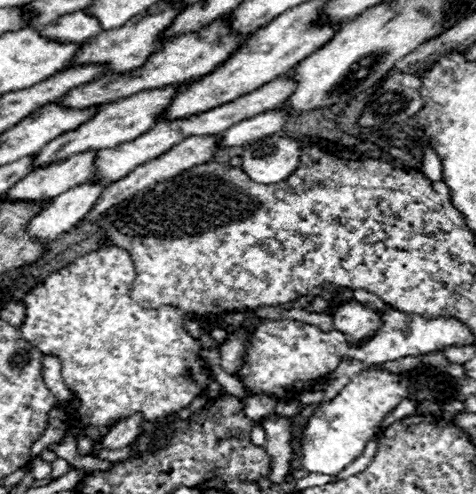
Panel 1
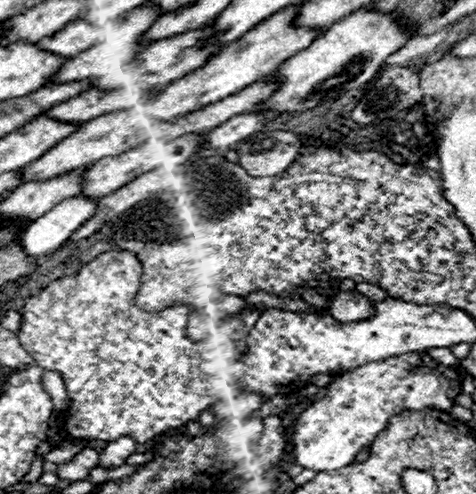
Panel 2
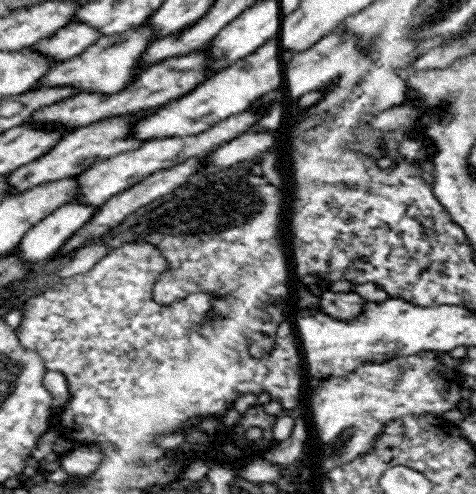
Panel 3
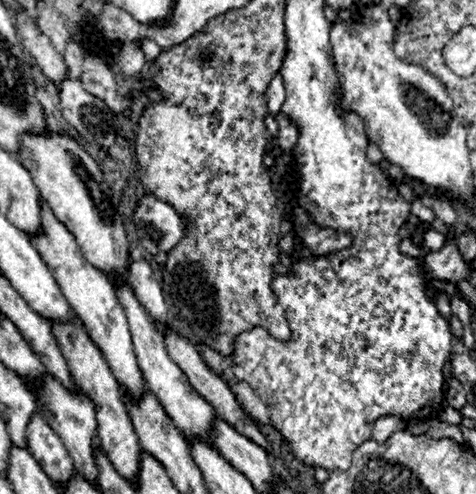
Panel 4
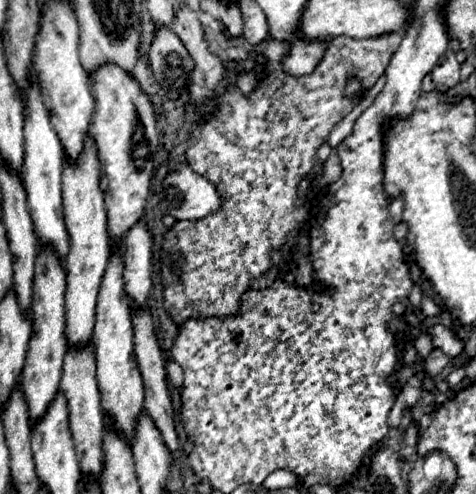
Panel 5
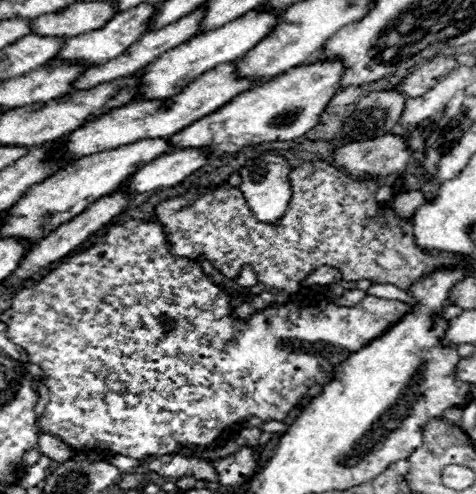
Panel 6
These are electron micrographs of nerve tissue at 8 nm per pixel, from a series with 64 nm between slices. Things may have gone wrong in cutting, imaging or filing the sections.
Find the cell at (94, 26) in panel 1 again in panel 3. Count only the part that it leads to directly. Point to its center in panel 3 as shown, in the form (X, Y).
(65, 46)

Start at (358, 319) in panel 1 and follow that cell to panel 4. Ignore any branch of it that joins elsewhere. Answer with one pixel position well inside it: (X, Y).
(287, 134)

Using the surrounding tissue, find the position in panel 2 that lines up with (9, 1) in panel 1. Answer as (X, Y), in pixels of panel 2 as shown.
(11, 8)

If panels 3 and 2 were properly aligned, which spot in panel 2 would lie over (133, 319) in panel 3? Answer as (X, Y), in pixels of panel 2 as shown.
(122, 322)

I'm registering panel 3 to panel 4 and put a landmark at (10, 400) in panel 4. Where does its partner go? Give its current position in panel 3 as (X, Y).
(111, 13)

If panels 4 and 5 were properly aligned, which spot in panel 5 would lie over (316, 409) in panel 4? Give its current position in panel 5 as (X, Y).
(230, 426)

